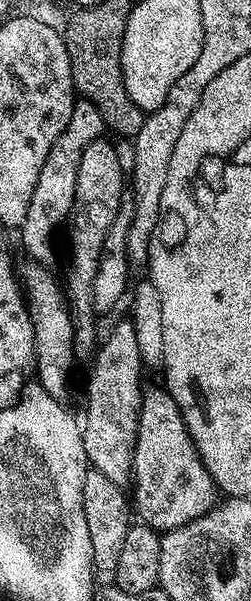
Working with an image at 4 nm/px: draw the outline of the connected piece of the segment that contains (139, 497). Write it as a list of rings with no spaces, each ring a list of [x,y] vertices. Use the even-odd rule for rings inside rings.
[[[158,388],[158,390],[147,389],[142,395],[142,407],[138,413],[138,435],[134,441],[134,469],[132,471],[132,487],[134,486],[134,494],[132,490],[132,510],[135,515],[137,514],[194,514],[199,518],[208,513],[209,510],[213,510],[216,503],[220,498],[220,491],[217,486],[214,485],[212,476],[208,472],[208,468],[200,460],[198,450],[194,447],[194,441],[188,431],[186,431],[186,425],[182,419],[182,413],[180,408],[176,404],[176,400],[165,389]]]

